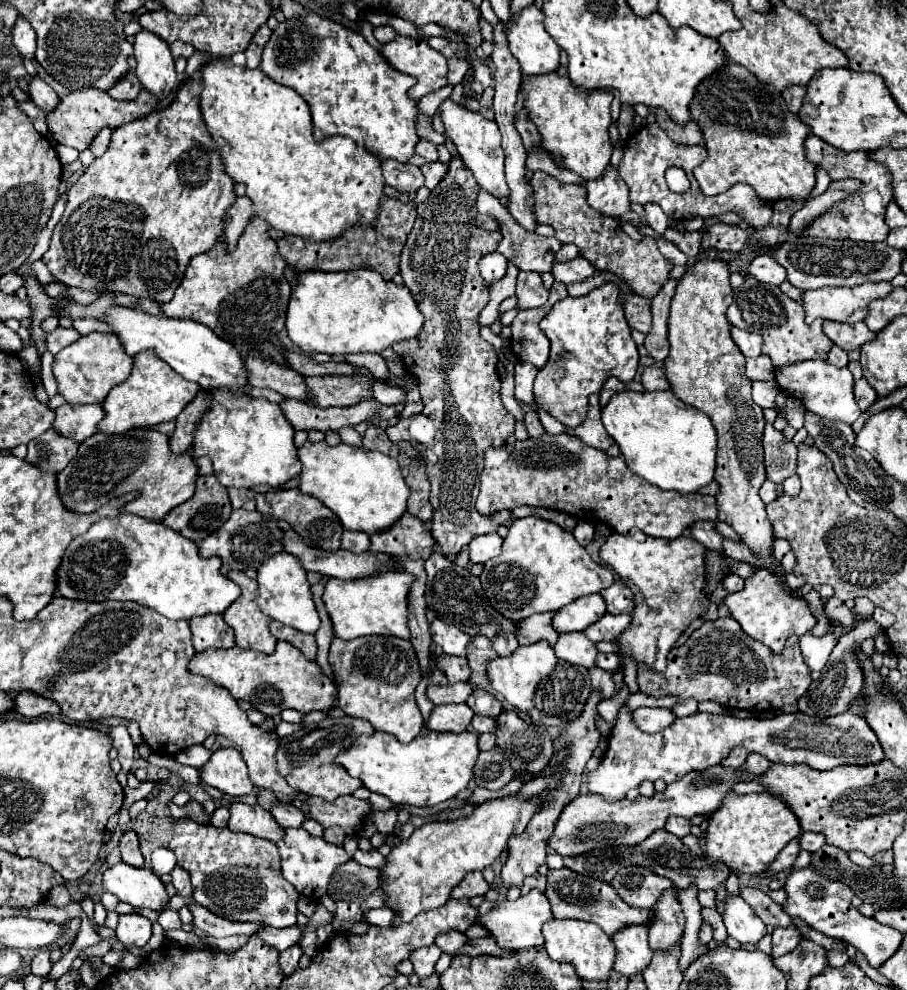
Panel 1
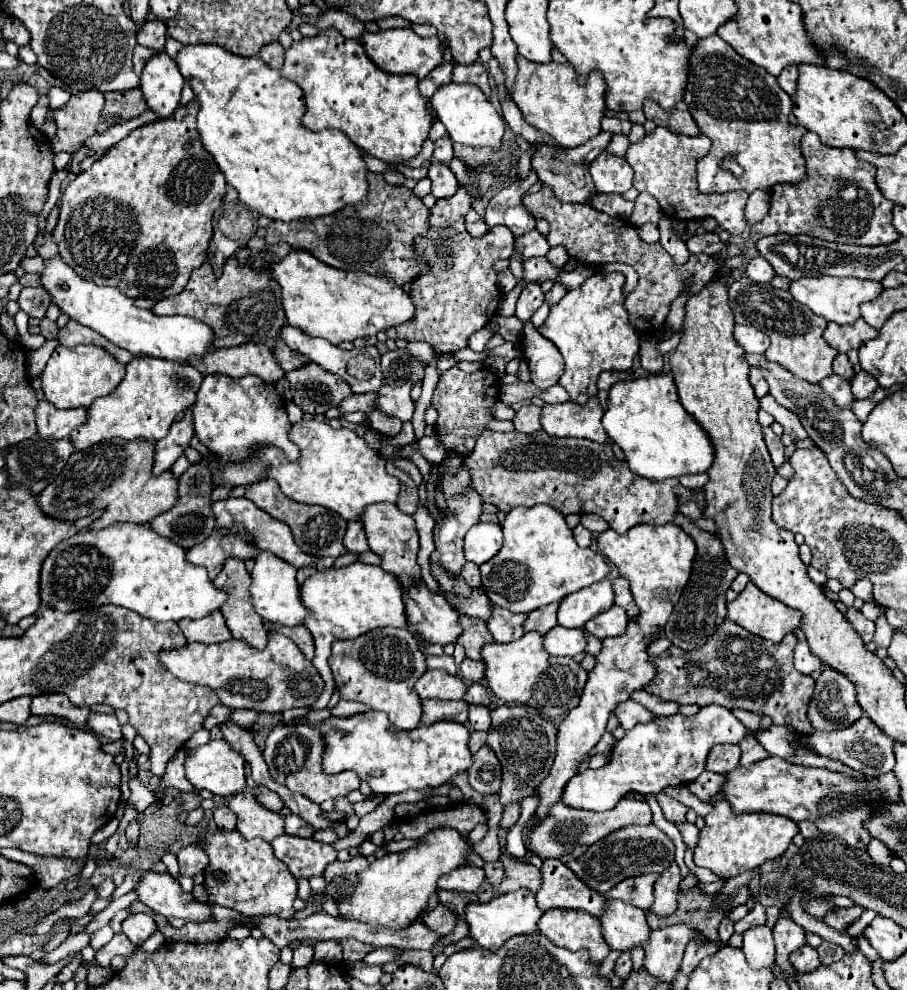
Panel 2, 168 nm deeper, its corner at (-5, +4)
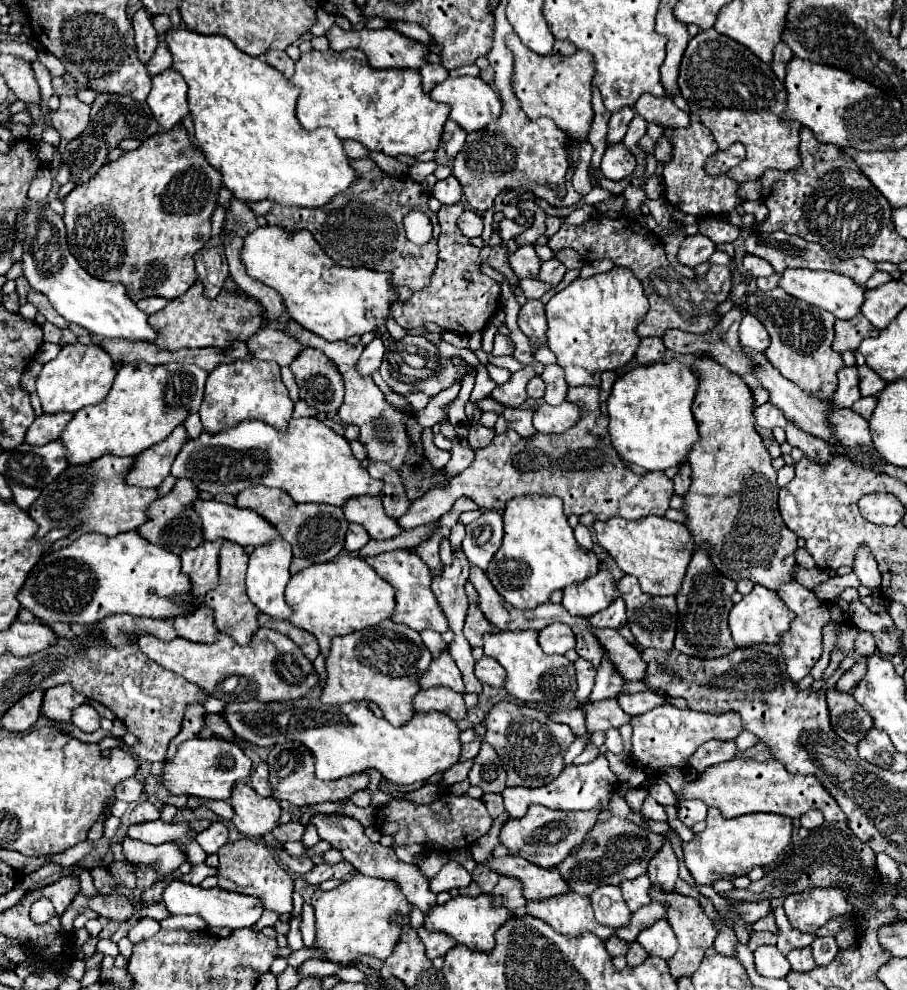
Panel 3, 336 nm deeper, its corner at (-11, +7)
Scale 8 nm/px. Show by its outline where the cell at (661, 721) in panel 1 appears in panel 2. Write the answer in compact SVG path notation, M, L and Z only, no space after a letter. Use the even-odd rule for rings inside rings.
M626 701L622 705L616 705L616 711L614 715L618 717L620 725L628 731L632 729L636 723L648 723L654 719L654 713L648 713L642 705L634 703L634 701Z

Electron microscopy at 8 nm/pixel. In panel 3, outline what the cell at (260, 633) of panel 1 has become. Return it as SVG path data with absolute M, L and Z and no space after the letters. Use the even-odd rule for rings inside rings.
M224 542L222 550L220 550L220 582L214 590L210 590L204 596L204 604L210 606L214 610L214 618L216 618L216 628L222 634L232 636L238 644L248 644L254 636L254 632L260 628L258 624L258 612L256 606L252 606L250 598L246 596L246 568L248 568L248 556L244 552L242 546L232 544L232 542Z

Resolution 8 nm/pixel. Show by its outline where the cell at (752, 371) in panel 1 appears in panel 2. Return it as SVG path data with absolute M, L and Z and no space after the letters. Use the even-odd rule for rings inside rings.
M754 367L754 369L750 369L750 385L754 387L754 393L756 393L756 397L758 399L762 399L766 393L768 393L768 385L766 385L766 379L762 377L762 373Z

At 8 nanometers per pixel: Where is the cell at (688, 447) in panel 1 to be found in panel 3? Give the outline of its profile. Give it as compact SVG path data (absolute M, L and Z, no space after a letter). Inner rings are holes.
M678 360L638 366L618 376L608 398L608 432L616 452L648 472L684 464L700 438L698 424L690 410L696 388L698 380L694 372Z

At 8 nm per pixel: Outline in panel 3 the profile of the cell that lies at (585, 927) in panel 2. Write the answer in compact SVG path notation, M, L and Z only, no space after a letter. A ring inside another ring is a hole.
M568 892L560 898L546 898L544 902L528 902L526 910L530 916L544 920L556 932L566 936L580 938L584 932L592 932L606 942L614 934L612 928L596 922L590 898L576 892Z

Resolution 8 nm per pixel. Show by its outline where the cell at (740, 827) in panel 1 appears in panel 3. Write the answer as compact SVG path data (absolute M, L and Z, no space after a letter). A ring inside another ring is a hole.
M710 808L706 822L708 822L706 830L696 834L692 842L684 844L686 866L688 866L690 874L694 876L694 880L698 884L712 884L714 880L720 880L720 878L730 880L732 876L748 874L756 866L768 866L768 864L772 864L780 856L780 852L792 840L792 818L784 818L780 814L746 814L746 816L738 816L738 818L728 820L728 818L724 818L720 814L718 808Z

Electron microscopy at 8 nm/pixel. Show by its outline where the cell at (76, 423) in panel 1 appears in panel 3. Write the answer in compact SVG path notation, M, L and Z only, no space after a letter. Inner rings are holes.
M56 412L56 414L42 414L38 416L32 426L28 428L26 434L26 442L34 444L34 446L44 446L50 440L60 438L64 426L68 426L68 422L74 418L74 414L70 412Z

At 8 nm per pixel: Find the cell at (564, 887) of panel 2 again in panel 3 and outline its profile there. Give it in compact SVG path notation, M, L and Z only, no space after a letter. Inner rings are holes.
M520 856L490 858L486 866L496 870L498 874L506 874L506 876L514 876L522 880L524 896L526 900L532 900L532 902L540 902L544 898L562 896L570 892L570 886L558 868L542 868Z

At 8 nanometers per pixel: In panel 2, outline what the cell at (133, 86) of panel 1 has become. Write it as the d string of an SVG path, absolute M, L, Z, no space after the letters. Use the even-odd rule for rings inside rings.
M130 89L130 91L114 91L104 95L106 103L102 109L102 117L114 117L118 121L128 121L134 117L140 117L148 107L142 97L140 89Z

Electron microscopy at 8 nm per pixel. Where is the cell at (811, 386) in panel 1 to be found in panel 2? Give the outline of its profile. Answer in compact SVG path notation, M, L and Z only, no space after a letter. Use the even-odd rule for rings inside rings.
M830 375L830 377L826 377L826 379L820 383L820 387L836 401L838 407L846 407L846 409L852 407L854 395L852 395L852 391L850 391L850 383L844 381L842 377Z

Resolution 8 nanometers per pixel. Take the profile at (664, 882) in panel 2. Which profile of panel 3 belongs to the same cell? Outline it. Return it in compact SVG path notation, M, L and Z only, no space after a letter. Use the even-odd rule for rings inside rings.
M668 842L656 858L652 858L648 866L648 876L652 878L652 884L656 884L662 892L674 892L674 884L678 880L678 860L676 854Z

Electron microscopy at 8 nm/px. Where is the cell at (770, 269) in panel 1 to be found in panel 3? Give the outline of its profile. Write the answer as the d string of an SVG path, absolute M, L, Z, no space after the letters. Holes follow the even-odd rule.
M746 254L744 256L744 268L752 274L752 276L770 276L770 274L774 274L774 270L772 270L772 266L768 266L768 262L764 262L764 258L756 258L754 254Z

